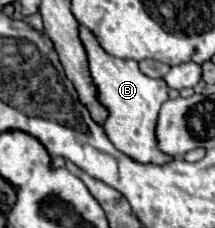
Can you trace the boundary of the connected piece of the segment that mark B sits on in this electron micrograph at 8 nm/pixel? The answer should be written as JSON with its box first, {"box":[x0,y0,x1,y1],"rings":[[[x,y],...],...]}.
{"box":[80,27,172,163],"rings":[[[80,27],[80,39],[84,43],[84,49],[88,53],[90,61],[90,73],[94,79],[94,85],[98,89],[100,103],[110,111],[104,131],[112,145],[128,155],[130,159],[136,159],[136,163],[168,163],[172,159],[170,155],[164,155],[156,147],[156,119],[160,105],[168,99],[168,85],[164,79],[152,79],[146,77],[134,59],[120,59],[114,55],[108,55],[100,43],[96,43],[96,35],[88,31],[88,27]]]}

